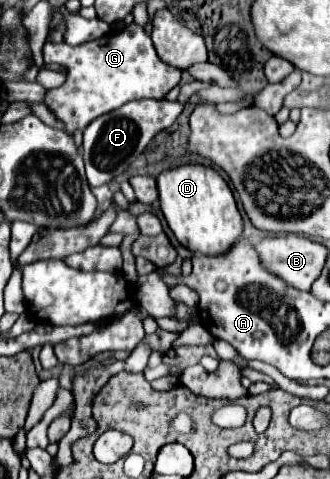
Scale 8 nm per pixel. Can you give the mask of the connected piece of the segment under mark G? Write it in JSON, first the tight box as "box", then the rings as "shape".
{"box":[43,23,181,135],"shape":[[[135,23],[119,33],[111,33],[109,37],[101,37],[79,47],[45,43],[43,59],[45,63],[59,63],[69,69],[65,83],[45,93],[45,105],[65,125],[67,135],[83,131],[93,119],[115,111],[127,101],[143,97],[163,99],[181,79],[181,71],[157,57],[149,33]]]}

